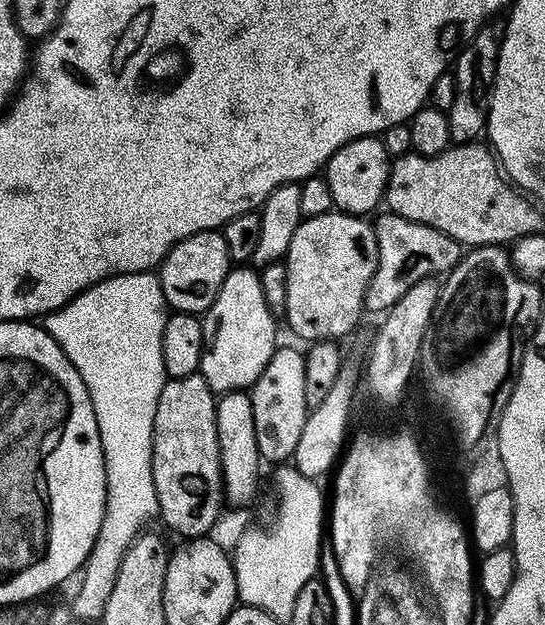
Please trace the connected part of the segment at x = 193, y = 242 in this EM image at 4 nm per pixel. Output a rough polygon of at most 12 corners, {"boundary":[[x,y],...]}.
{"boundary":[[220,230],[180,239],[159,268],[173,311],[204,316],[231,270]]}

